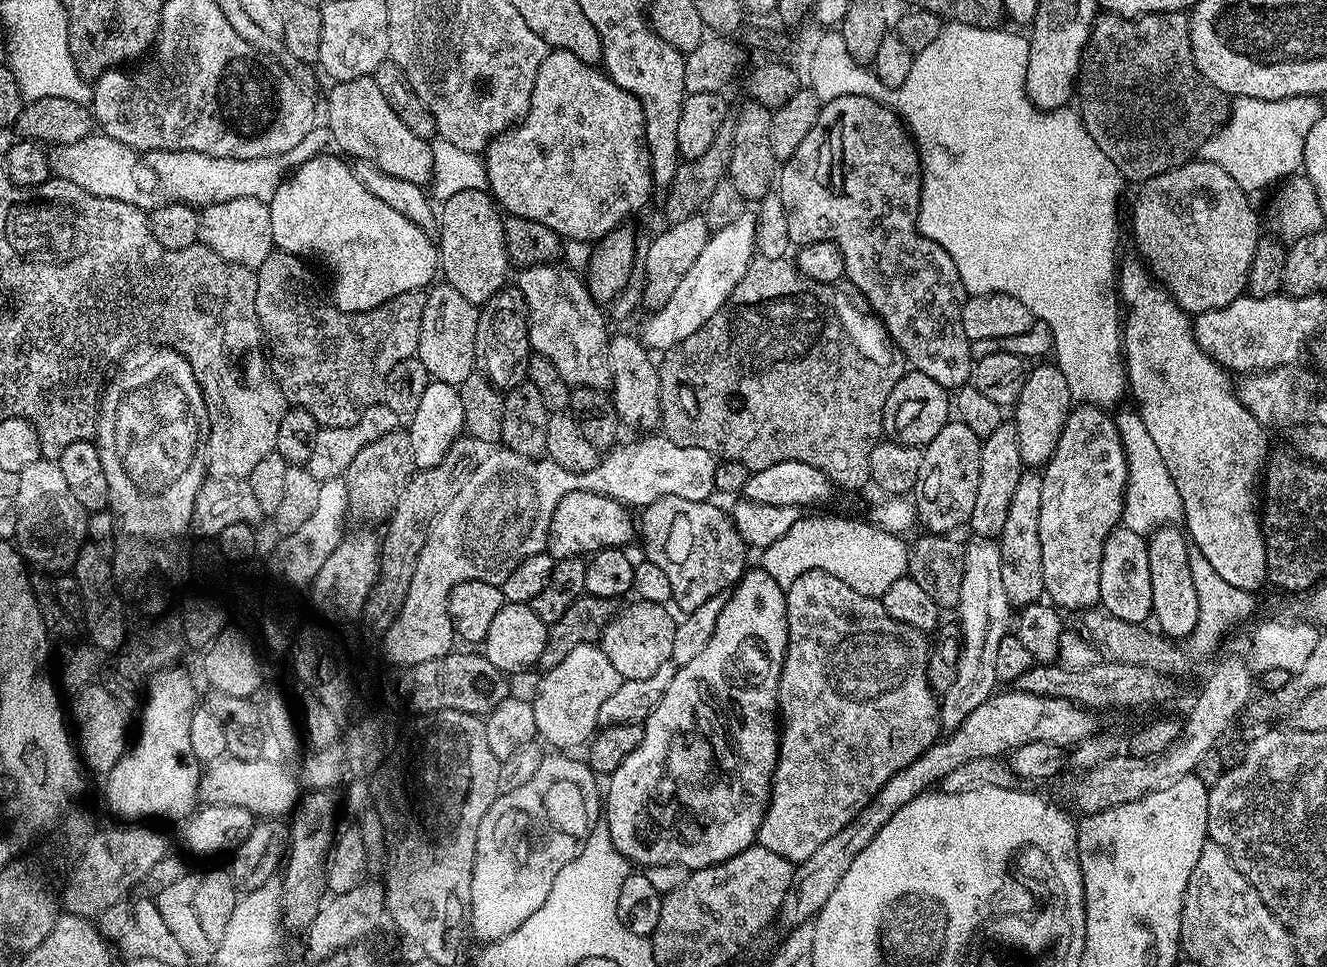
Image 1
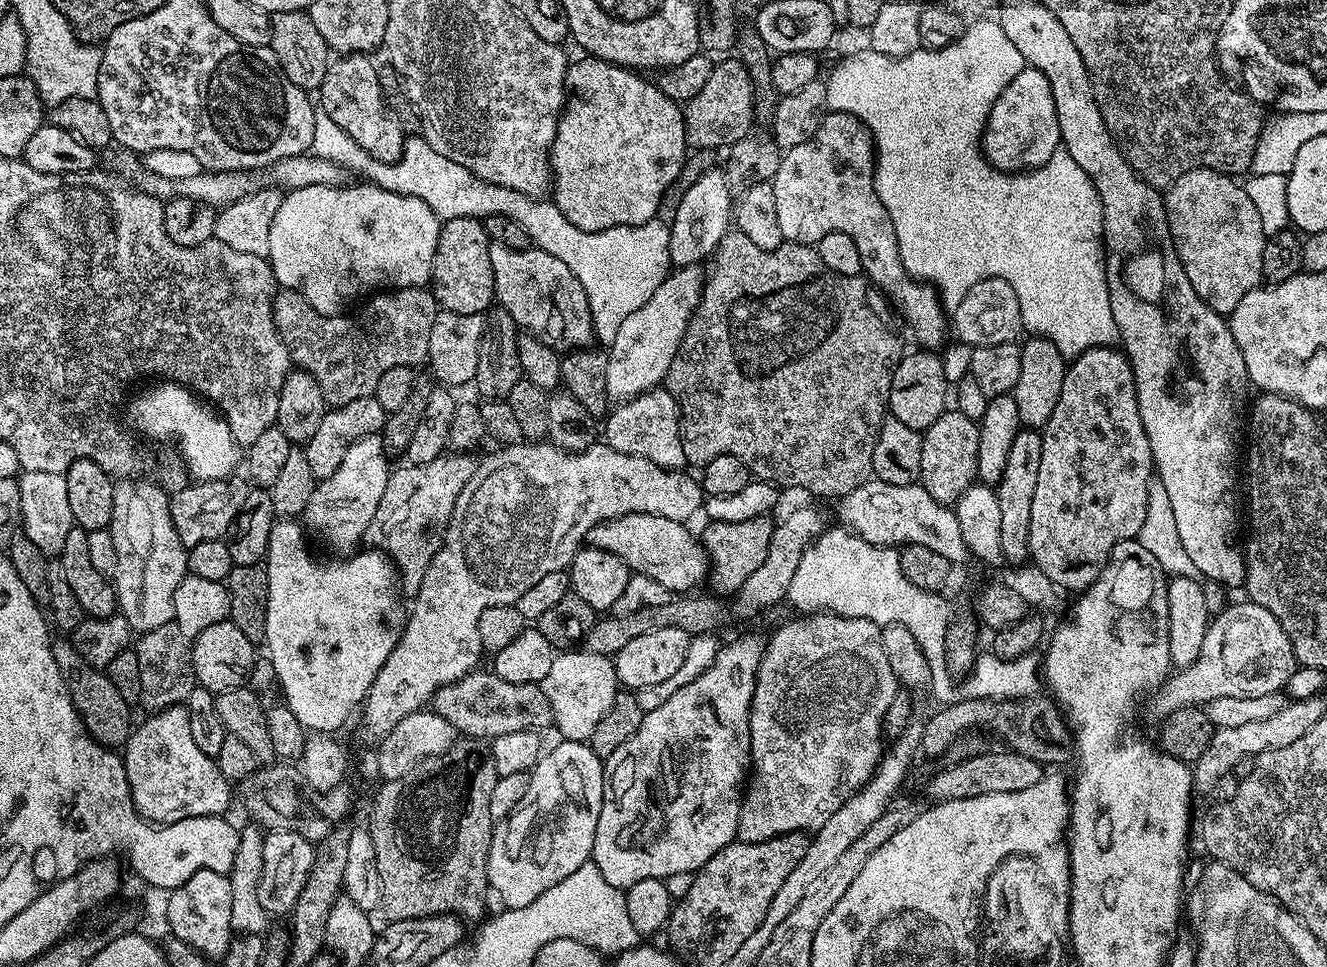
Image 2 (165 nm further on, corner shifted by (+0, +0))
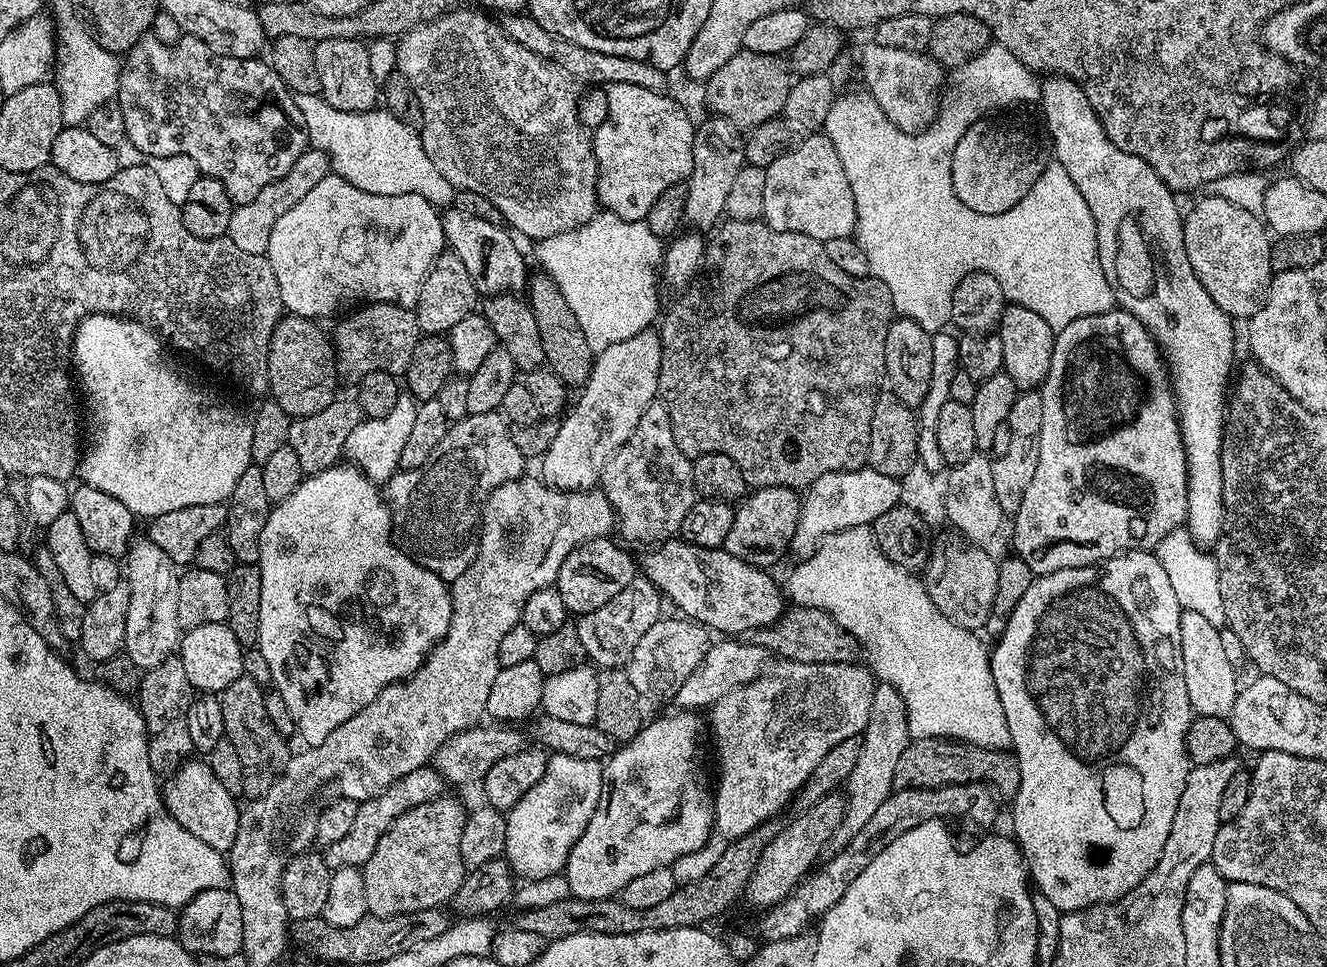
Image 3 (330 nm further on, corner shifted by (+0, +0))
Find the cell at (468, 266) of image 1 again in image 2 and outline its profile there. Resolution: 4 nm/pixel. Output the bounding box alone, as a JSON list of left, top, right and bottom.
[430,216,496,314]

